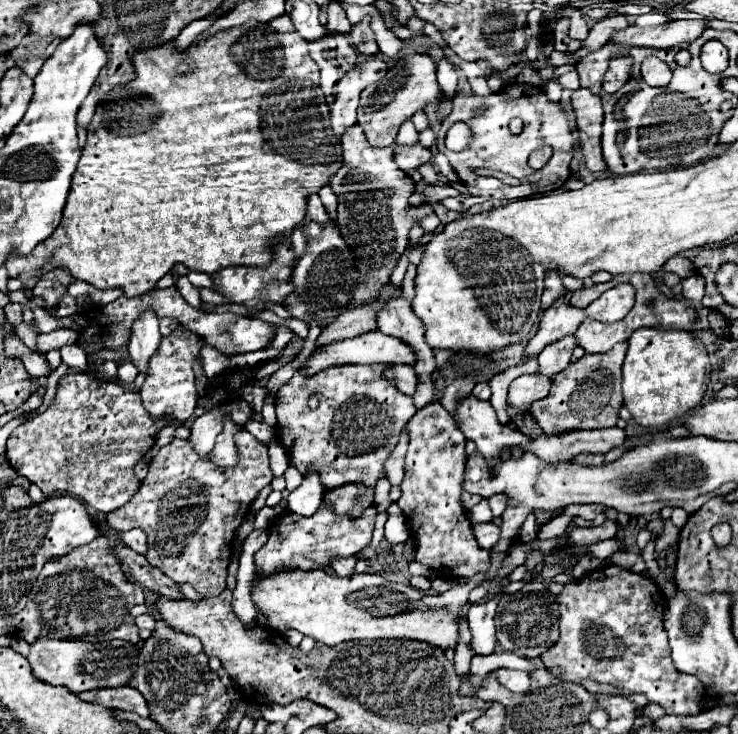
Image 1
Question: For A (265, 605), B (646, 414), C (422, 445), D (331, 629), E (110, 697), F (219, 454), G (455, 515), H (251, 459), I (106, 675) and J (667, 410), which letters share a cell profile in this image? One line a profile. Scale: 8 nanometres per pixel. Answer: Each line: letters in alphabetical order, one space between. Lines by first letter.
A D
B J
C G
E
F
H
I

